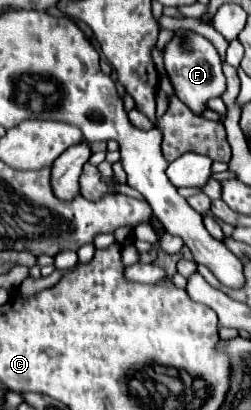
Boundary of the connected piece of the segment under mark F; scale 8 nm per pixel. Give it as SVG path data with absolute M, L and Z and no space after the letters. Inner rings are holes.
M180 29L174 33L174 37L166 43L164 49L164 65L176 97L196 115L202 115L208 109L206 103L210 99L222 97L226 93L226 77L222 73L220 53L206 37L194 31Z

